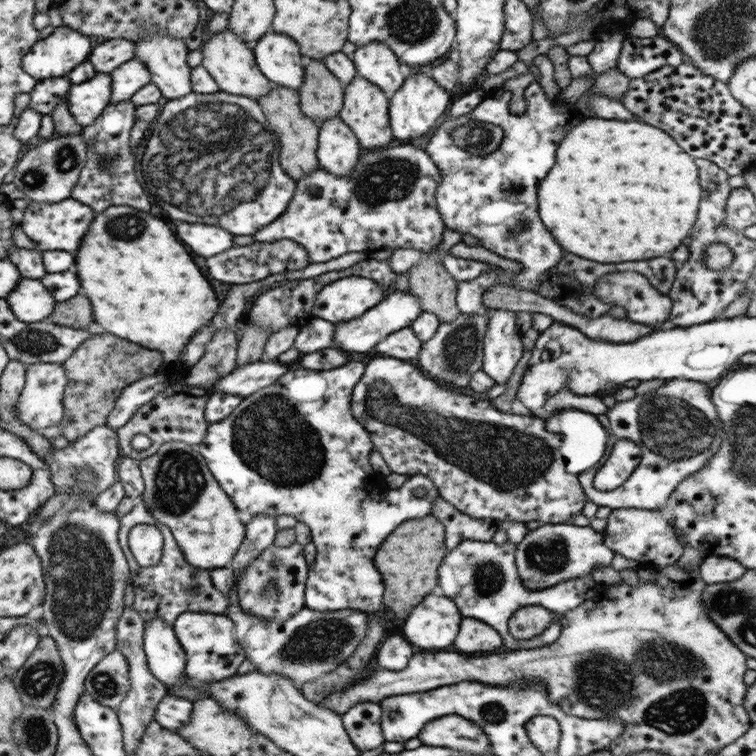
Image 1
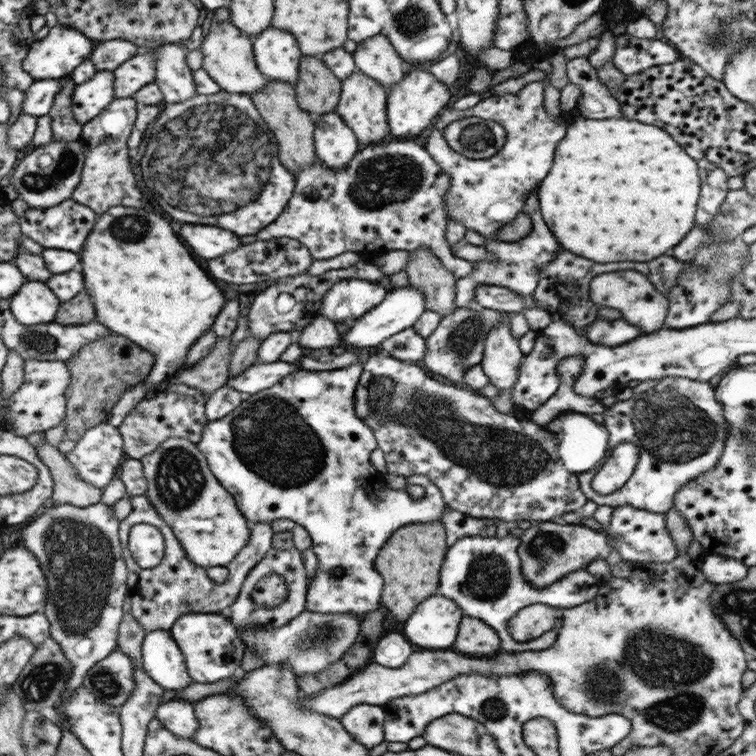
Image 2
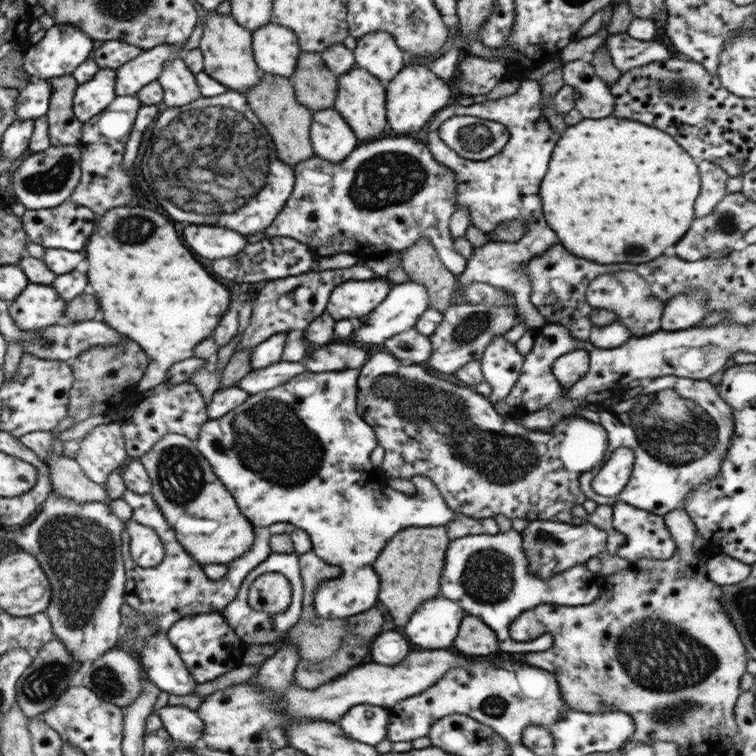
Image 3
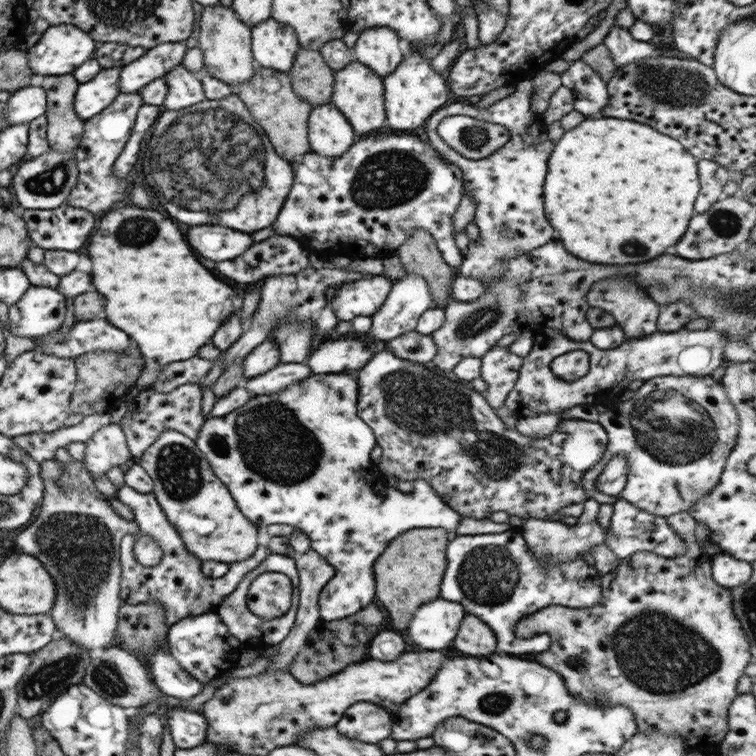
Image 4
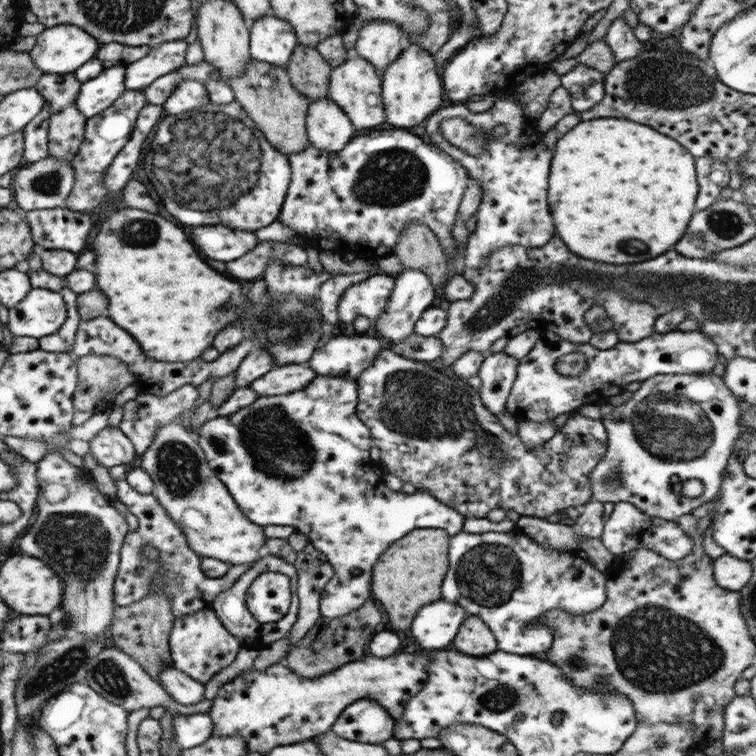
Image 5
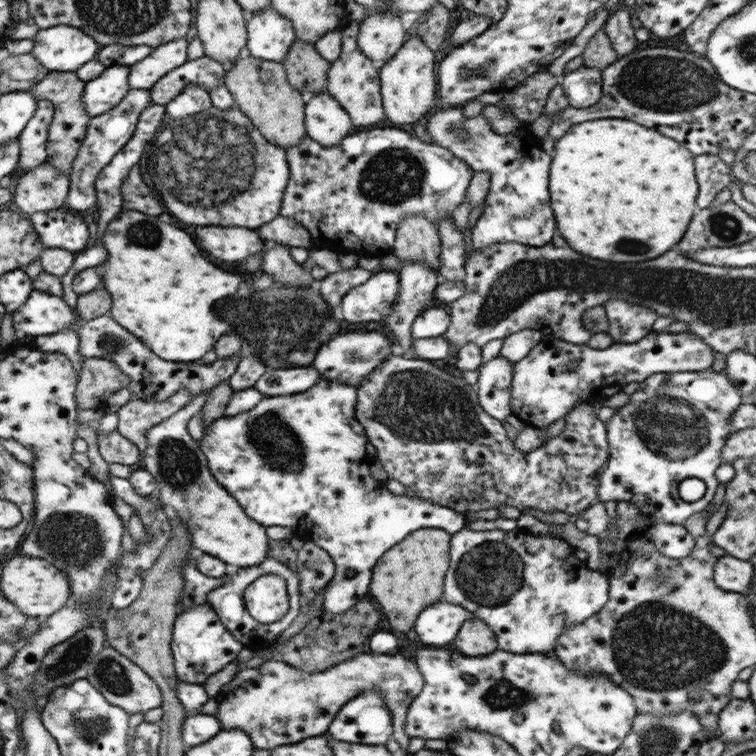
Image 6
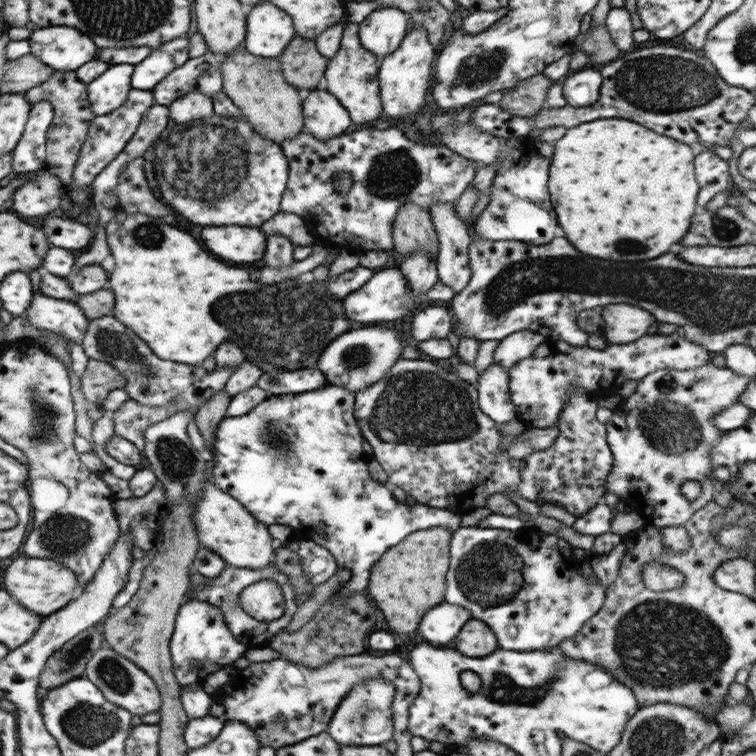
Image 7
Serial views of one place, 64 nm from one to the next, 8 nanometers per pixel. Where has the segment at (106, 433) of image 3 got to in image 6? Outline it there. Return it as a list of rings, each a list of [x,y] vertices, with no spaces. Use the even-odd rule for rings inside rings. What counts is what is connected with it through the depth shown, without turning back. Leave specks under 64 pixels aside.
[[[117,430],[111,434],[99,434],[97,436],[99,454],[107,464],[123,464],[123,466],[139,466],[141,464],[141,452],[139,448],[121,436]]]

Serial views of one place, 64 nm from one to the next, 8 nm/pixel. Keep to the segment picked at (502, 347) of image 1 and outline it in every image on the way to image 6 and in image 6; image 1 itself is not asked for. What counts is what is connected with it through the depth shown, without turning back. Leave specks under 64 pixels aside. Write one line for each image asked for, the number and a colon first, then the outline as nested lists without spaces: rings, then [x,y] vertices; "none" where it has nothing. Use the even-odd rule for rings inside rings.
2: [[[503,318],[493,330],[489,330],[481,354],[483,360],[479,362],[483,374],[489,378],[489,386],[495,386],[499,392],[507,392],[515,386],[519,366],[525,358],[519,350],[519,342],[511,336],[509,322],[511,318]]]
3: [[[495,336],[491,344],[485,348],[479,364],[483,372],[483,382],[491,388],[489,402],[501,402],[511,392],[513,384],[517,382],[523,366],[523,358],[513,342],[507,342],[505,336]]]
4: [[[493,346],[481,358],[481,380],[485,384],[485,402],[497,410],[505,404],[505,398],[513,390],[513,384],[519,378],[519,368],[523,364],[521,356],[509,352],[507,346]]]
5: [[[493,352],[481,362],[481,368],[477,372],[481,380],[479,400],[483,408],[487,408],[493,416],[507,410],[507,398],[517,376],[517,364],[519,360],[507,356],[505,352]]]
6: [[[497,356],[487,364],[481,364],[477,374],[479,380],[475,390],[477,390],[479,406],[491,418],[503,422],[511,414],[509,388],[513,380],[513,362]]]

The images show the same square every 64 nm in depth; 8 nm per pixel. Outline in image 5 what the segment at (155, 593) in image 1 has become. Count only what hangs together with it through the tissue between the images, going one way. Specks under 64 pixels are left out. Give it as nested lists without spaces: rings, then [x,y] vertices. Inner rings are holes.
[[[115,480],[115,488],[117,488],[119,502],[125,504],[125,508],[139,520],[137,532],[127,534],[123,538],[123,546],[121,546],[121,554],[119,554],[119,568],[117,568],[115,582],[113,582],[115,608],[125,608],[129,604],[143,600],[143,596],[147,596],[149,588],[153,586],[151,582],[155,578],[161,578],[163,588],[171,598],[173,618],[177,620],[181,616],[211,608],[211,602],[215,600],[215,596],[219,592],[225,592],[227,588],[231,588],[233,582],[253,566],[253,564],[235,564],[235,566],[229,566],[227,574],[221,578],[205,578],[205,574],[201,572],[201,564],[199,564],[197,554],[187,546],[185,536],[179,532],[179,526],[169,518],[169,514],[157,502],[157,498],[153,494],[135,492],[127,480]],[[147,544],[159,552],[157,562],[143,558],[143,548]]]

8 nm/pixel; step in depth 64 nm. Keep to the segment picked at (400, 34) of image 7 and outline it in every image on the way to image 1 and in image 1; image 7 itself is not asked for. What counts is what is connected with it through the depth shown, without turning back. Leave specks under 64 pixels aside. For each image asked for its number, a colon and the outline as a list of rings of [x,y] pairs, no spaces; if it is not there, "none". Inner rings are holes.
1: [[[371,42],[367,46],[359,46],[349,58],[357,68],[357,76],[381,88],[387,94],[387,98],[391,98],[405,80],[405,76],[401,76],[399,72],[401,62],[383,42]]]
2: [[[375,36],[357,44],[357,50],[351,54],[357,66],[357,72],[367,74],[377,80],[389,94],[389,90],[403,78],[399,54],[391,48],[387,36]]]
3: [[[371,32],[357,40],[353,58],[355,66],[367,70],[371,76],[387,84],[401,68],[403,52],[397,48],[395,38],[389,32]]]
4: [[[369,28],[363,30],[355,42],[353,60],[369,66],[377,76],[389,76],[403,60],[399,50],[401,38],[391,28]]]
5: [[[367,20],[363,28],[357,30],[357,34],[359,36],[353,52],[371,62],[377,74],[385,72],[385,68],[403,52],[403,48],[399,46],[399,42],[403,42],[399,24]]]
6: [[[369,14],[359,22],[357,50],[373,60],[377,66],[391,60],[391,56],[407,40],[407,30],[401,28],[397,14]]]

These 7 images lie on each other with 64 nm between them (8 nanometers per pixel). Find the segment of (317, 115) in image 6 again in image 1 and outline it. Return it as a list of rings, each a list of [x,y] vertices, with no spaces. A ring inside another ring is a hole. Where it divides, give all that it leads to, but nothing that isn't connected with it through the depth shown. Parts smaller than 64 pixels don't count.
[[[337,116],[319,124],[317,162],[333,176],[351,176],[359,160],[359,140],[351,128]]]

